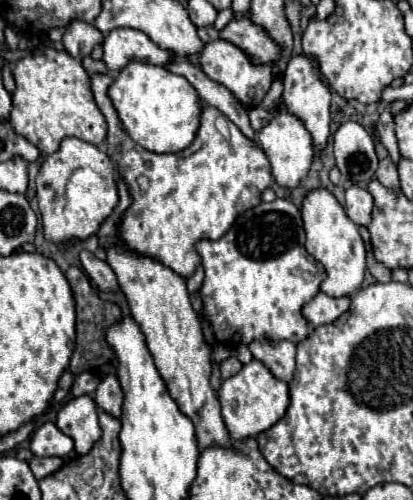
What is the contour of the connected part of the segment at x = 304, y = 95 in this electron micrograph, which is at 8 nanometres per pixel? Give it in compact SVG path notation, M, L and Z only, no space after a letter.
M302 54L302 56L290 58L288 68L284 72L284 94L280 98L280 106L286 108L290 114L294 114L298 120L302 120L302 124L312 136L314 150L322 152L330 136L330 90L308 56Z

